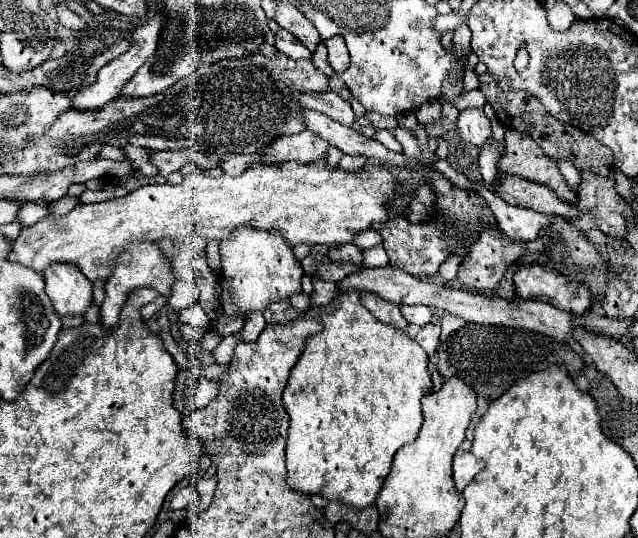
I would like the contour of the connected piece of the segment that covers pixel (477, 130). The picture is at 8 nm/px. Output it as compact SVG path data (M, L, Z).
M482 109L460 111L456 127L458 127L458 135L466 143L474 143L476 147L482 147L484 143L490 143L490 135L492 135L490 119L486 117L486 113Z

